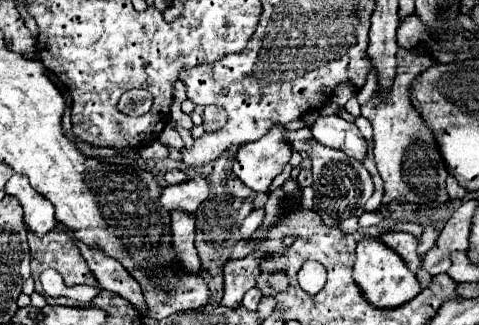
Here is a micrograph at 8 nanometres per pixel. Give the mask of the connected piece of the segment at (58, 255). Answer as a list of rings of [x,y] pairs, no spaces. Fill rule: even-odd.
[[[56,226],[52,234],[46,234],[38,238],[32,230],[28,230],[28,244],[32,252],[32,278],[36,282],[36,290],[42,292],[40,286],[40,274],[46,268],[54,268],[62,274],[66,286],[76,286],[76,284],[88,284],[88,286],[98,286],[94,276],[90,274],[78,246],[72,242],[72,238],[66,236],[62,226]]]

